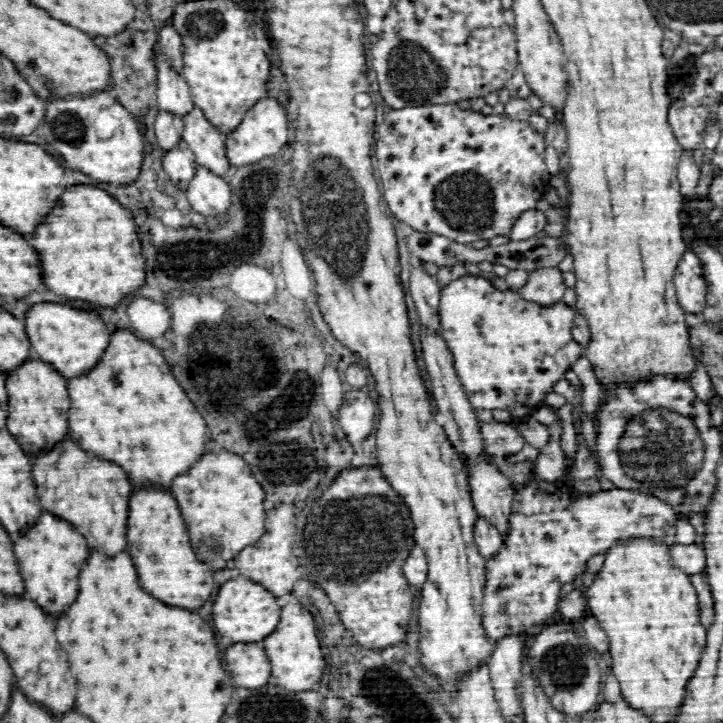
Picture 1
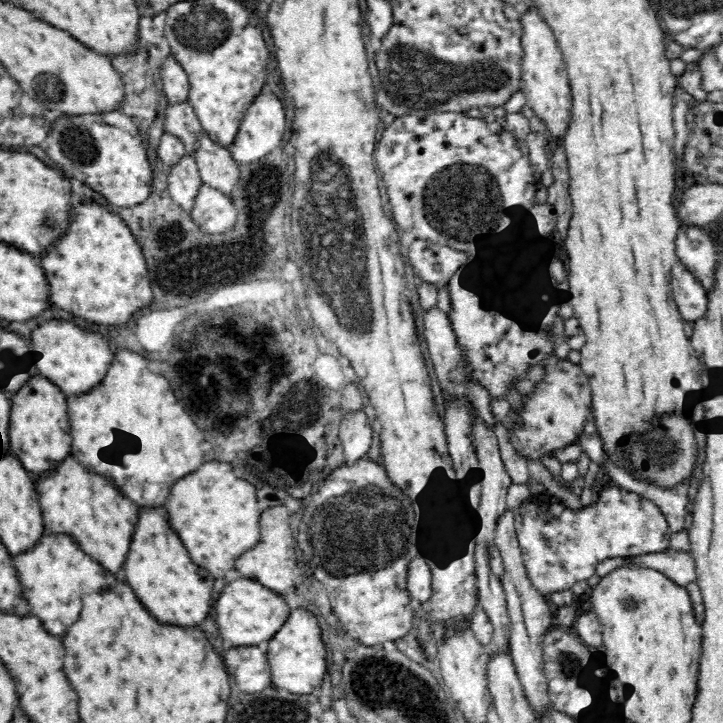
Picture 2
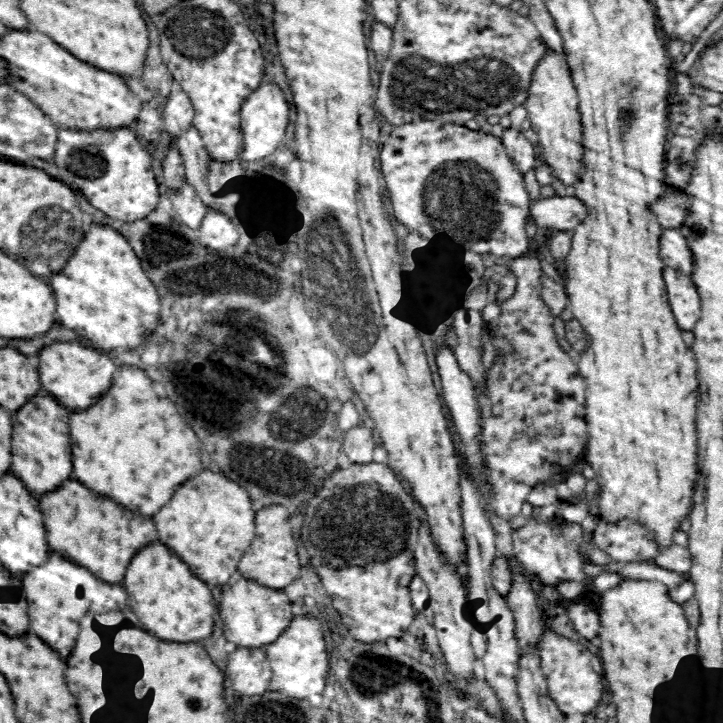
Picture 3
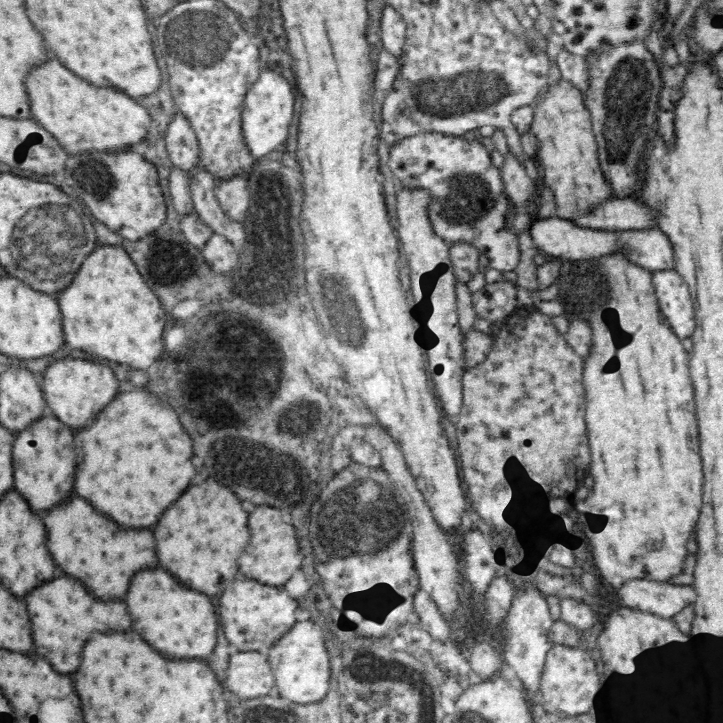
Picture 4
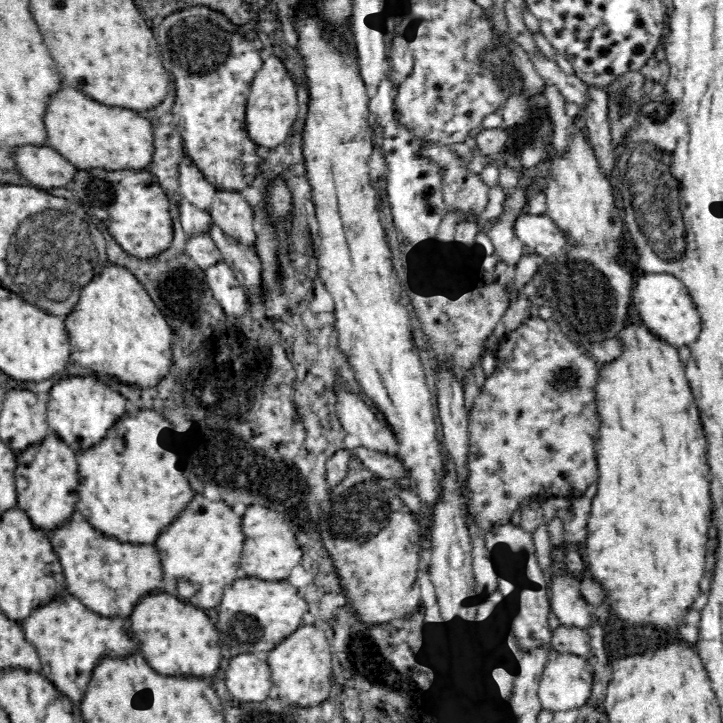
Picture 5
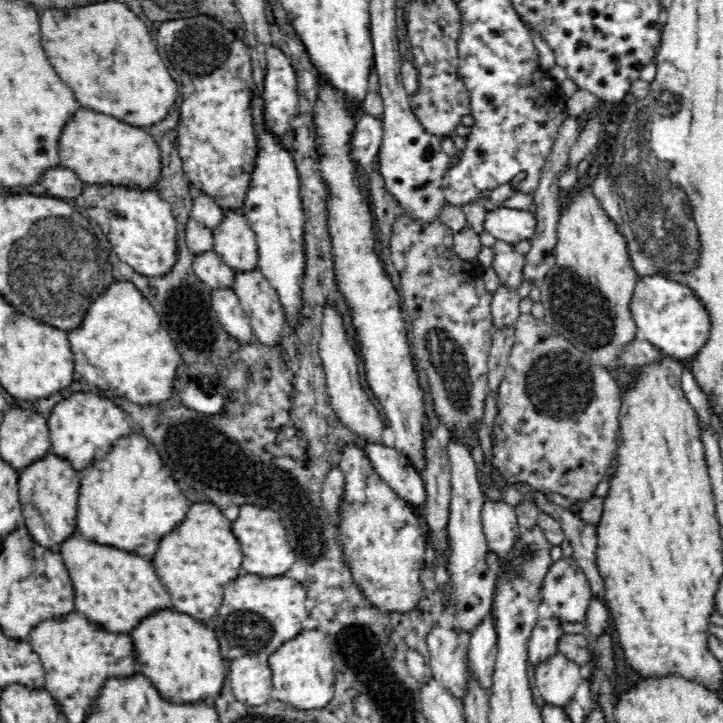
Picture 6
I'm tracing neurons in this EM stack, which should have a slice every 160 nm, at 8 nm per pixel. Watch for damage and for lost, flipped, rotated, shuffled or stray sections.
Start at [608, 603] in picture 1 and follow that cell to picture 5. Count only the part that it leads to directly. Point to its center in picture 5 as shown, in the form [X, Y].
[665, 719]

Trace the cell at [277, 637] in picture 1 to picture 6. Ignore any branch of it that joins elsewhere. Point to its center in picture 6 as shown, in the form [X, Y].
[304, 672]

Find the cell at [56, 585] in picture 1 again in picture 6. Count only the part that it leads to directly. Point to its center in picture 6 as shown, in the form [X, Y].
[78, 658]

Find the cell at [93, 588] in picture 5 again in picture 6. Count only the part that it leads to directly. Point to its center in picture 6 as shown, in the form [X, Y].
[113, 590]

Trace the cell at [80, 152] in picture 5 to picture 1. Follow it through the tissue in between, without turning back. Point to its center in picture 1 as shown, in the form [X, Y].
[59, 62]

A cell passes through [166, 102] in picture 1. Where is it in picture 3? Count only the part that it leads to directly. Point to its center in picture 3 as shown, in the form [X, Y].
[190, 145]

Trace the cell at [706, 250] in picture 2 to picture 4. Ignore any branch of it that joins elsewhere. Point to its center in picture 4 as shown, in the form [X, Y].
[558, 240]

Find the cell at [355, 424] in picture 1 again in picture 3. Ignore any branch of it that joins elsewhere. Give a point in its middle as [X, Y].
[359, 445]

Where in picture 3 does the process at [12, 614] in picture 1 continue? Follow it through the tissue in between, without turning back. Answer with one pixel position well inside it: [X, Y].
[50, 717]

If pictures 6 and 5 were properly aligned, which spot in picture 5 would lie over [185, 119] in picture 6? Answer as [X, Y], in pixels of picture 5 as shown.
[185, 119]

